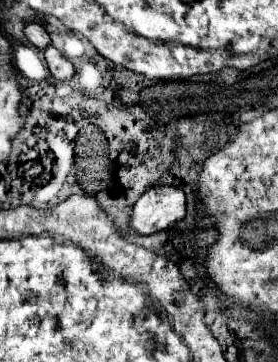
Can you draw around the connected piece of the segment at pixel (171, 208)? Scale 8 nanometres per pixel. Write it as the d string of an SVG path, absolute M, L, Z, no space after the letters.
M177 186L149 188L135 204L131 228L139 234L153 234L173 226L187 214L185 192Z

